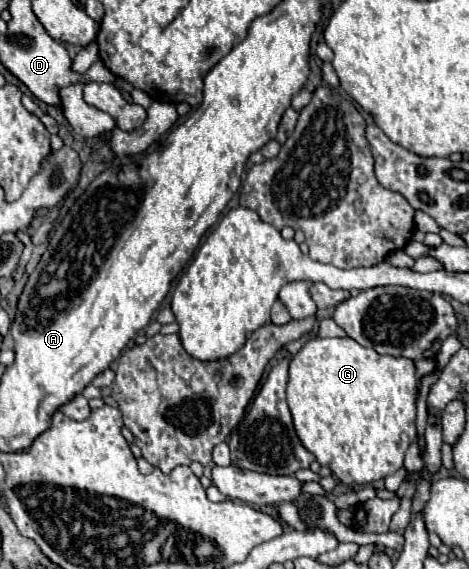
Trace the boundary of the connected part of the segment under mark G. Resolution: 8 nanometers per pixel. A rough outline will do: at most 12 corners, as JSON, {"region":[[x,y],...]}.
{"region":[[350,337],[290,359],[298,439],[344,485],[416,439],[416,369]]}

